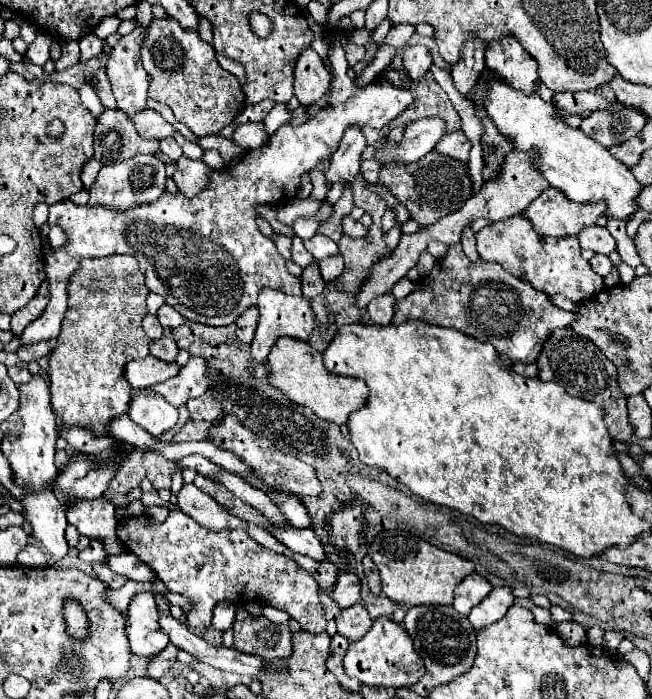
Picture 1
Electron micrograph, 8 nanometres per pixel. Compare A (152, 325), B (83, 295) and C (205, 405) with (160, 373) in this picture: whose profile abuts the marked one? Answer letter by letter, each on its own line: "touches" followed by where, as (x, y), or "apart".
A: apart
B: touches (126, 365)
C: apart

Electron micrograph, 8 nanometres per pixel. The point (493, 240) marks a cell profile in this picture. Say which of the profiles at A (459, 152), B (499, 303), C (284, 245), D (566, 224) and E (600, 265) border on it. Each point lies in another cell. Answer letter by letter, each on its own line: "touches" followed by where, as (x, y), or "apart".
A: apart
B: touches (514, 275)
C: apart
D: touches (544, 234)
E: touches (594, 270)

